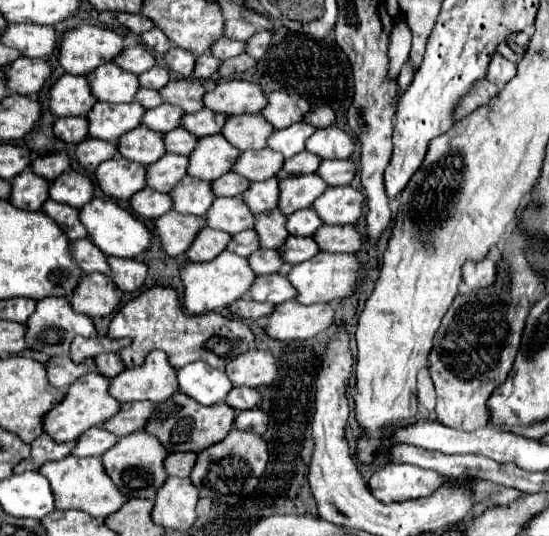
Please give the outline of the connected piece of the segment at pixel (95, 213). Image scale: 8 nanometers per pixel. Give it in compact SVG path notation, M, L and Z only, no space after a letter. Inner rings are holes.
M93 199L81 209L81 223L85 225L89 239L107 255L107 257L125 257L133 259L151 249L153 231L135 217L129 209L121 207L113 199Z

